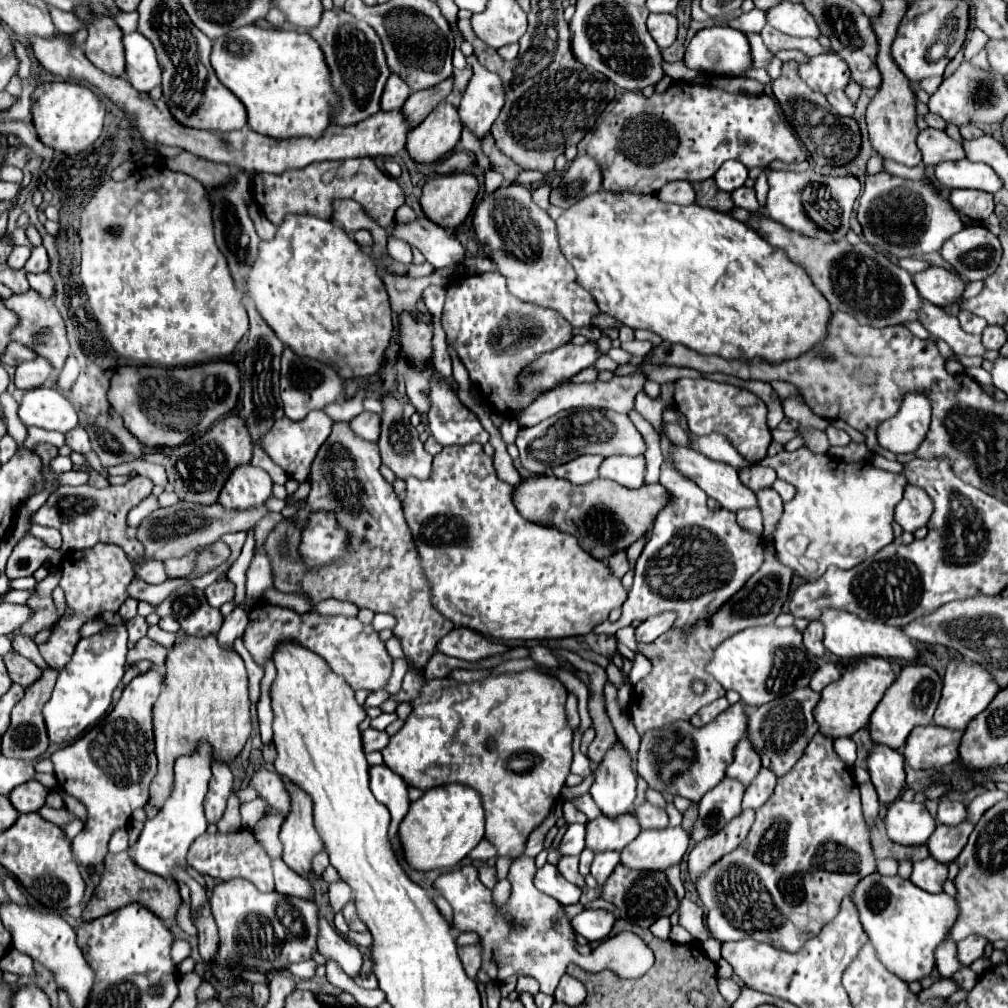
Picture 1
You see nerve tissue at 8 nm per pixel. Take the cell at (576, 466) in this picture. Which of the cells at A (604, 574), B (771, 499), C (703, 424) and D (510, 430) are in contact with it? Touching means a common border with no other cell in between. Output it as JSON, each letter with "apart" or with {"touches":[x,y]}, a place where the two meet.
{"A":"apart","B":"apart","C":"apart","D":"apart"}

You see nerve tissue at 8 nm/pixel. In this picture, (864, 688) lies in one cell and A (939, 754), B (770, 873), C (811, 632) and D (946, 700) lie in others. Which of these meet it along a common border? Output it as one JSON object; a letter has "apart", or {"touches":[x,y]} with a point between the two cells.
{"A":"apart","B":{"touches":[826,735]},"C":"apart","D":"apart"}

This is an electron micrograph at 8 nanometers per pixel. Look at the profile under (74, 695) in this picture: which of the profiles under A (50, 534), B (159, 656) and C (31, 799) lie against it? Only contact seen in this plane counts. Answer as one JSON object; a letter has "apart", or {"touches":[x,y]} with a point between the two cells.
{"A":"apart","B":{"touches":[126,656]},"C":"apart"}

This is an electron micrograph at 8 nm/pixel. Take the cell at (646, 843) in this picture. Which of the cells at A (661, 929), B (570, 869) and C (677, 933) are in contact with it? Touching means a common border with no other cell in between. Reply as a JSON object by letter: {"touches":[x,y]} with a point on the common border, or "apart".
{"A":"apart","B":"apart","C":"apart"}

